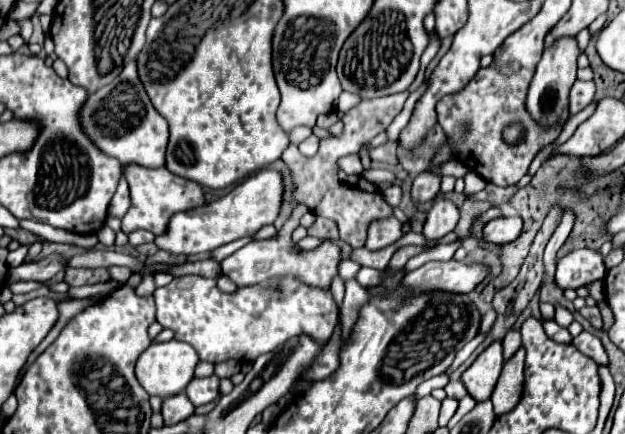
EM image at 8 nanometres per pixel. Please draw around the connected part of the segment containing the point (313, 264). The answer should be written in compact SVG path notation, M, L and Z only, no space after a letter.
M297 213L291 215L291 219L285 223L285 227L271 239L267 241L251 241L249 245L241 247L239 251L235 251L233 255L229 255L227 259L221 261L221 271L225 275L231 277L231 281L237 287L247 287L247 285L255 285L261 281L267 281L269 277L275 275L297 275L299 281L311 285L311 287L319 287L319 289L329 289L331 279L337 275L337 265L341 261L341 251L335 243L331 241L323 241L317 249L313 251L301 251L295 253L293 251L293 241L289 237L289 227L295 227L295 219Z

